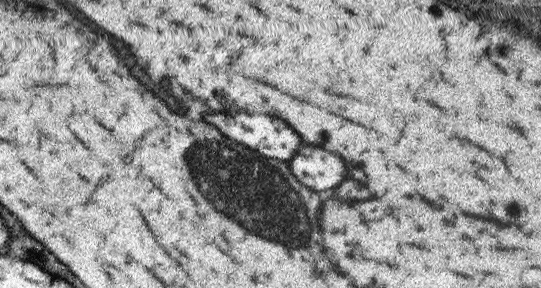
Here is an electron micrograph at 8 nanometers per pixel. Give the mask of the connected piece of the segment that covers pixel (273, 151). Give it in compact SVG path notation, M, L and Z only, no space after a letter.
M208 113L204 117L206 123L214 125L226 139L232 139L248 149L258 151L264 157L272 157L272 159L290 159L296 153L296 147L300 145L298 135L280 119L270 117L270 115L256 115L256 113L236 113L236 115L228 115L228 113Z

